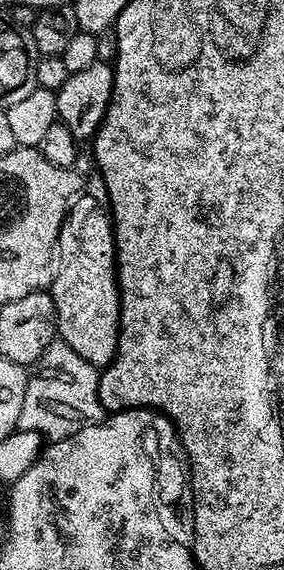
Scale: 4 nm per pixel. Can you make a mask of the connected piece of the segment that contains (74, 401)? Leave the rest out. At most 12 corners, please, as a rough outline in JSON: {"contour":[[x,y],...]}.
{"contour":[[50,343],[27,374],[24,409],[84,409],[101,423],[99,368]]}

